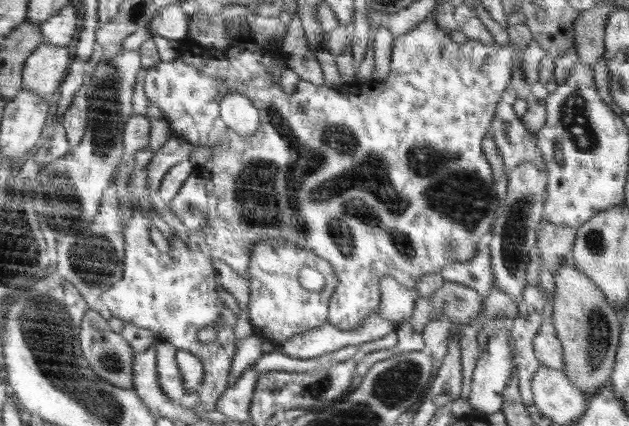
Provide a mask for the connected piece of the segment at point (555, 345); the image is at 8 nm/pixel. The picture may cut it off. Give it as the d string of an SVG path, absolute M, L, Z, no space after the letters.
M550 320L542 322L539 332L533 339L533 349L535 358L541 366L563 371L563 348Z

